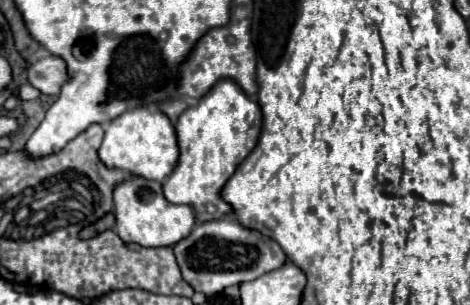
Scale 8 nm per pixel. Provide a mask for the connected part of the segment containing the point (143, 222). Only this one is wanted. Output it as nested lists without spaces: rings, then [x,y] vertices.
[[[130,178],[114,190],[116,234],[126,244],[140,244],[144,248],[164,248],[178,244],[196,226],[190,206],[178,206],[164,198],[162,184],[146,178]]]

